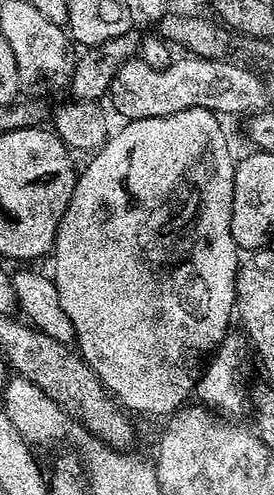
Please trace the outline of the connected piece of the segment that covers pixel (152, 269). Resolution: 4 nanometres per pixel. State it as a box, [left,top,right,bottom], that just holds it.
[52,107,240,416]

